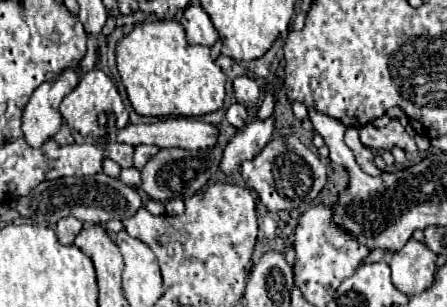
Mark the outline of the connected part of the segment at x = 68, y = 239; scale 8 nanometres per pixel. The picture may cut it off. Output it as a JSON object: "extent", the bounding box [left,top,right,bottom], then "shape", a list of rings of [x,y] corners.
{"extent":[56,216,82,244],"shape":[[[68,216],[68,218],[62,218],[58,224],[56,224],[56,236],[58,236],[58,242],[60,244],[72,244],[74,242],[74,236],[82,230],[82,222]]]}

